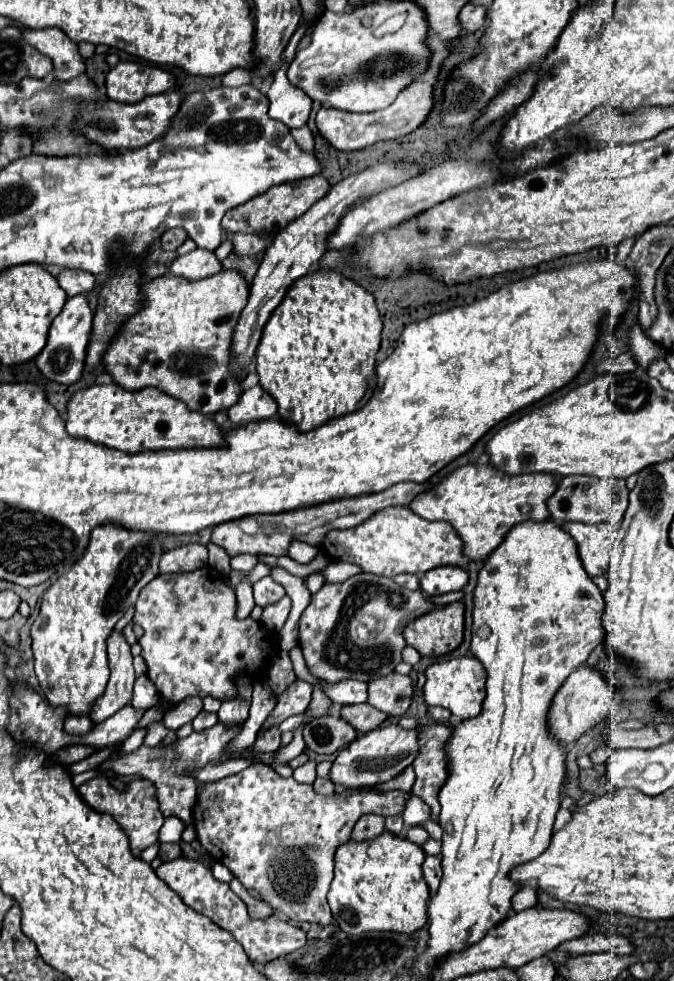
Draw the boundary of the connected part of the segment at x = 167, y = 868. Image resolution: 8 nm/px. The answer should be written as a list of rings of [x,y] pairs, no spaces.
[[[179,857],[167,863],[161,863],[155,869],[157,877],[161,877],[181,899],[201,915],[209,917],[215,925],[221,929],[229,931],[237,943],[243,945],[247,957],[251,959],[253,965],[265,965],[273,959],[287,957],[293,951],[299,951],[307,943],[307,933],[301,927],[295,927],[283,919],[279,919],[275,913],[269,915],[267,919],[249,919],[247,915],[247,905],[229,889],[227,883],[221,883],[213,879],[211,869],[201,865],[199,861],[191,861],[187,857]]]

